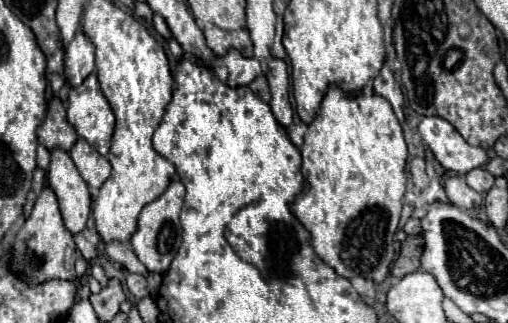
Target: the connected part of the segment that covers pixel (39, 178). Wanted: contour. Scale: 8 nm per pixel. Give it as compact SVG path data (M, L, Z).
M37 167L37 169L35 169L35 173L33 173L33 187L31 187L29 197L27 197L27 203L25 203L25 217L29 215L29 211L31 211L33 203L35 203L35 197L37 197L37 195L39 195L39 191L43 189L43 185L45 185L45 169Z

